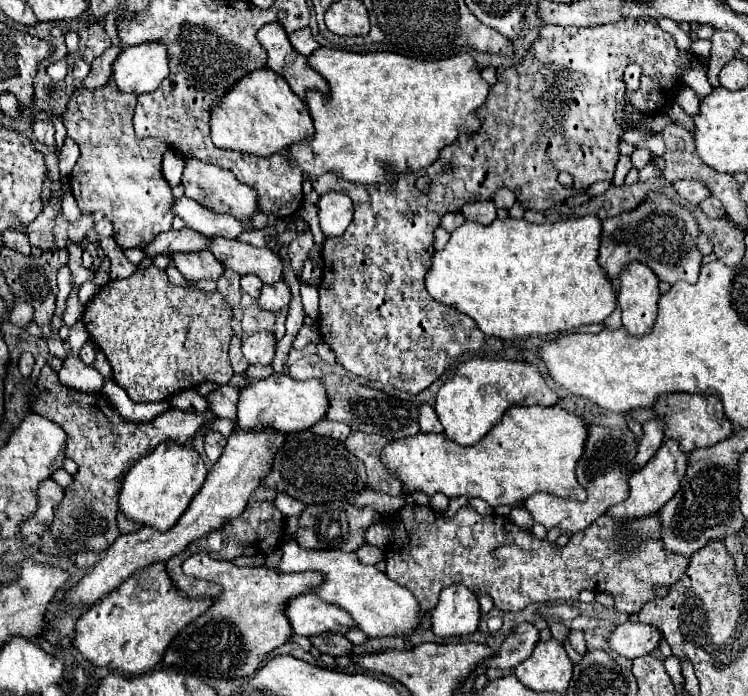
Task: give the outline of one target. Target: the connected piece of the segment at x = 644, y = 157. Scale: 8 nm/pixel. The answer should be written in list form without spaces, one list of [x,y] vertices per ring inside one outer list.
[[[638,148],[638,150],[634,150],[634,154],[632,154],[632,164],[634,164],[634,168],[644,168],[650,160],[652,160],[652,152],[646,150],[646,148]]]

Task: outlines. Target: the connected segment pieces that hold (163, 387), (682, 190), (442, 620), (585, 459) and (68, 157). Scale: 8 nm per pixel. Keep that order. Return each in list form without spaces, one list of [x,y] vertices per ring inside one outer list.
[[[148,266],[144,270],[136,270],[130,278],[110,280],[106,286],[102,286],[86,306],[82,322],[86,324],[92,342],[106,354],[116,384],[124,388],[134,402],[160,402],[178,392],[192,390],[208,380],[228,384],[228,380],[234,376],[228,358],[228,344],[234,336],[230,316],[232,308],[218,290],[204,292],[174,286],[164,270]]]
[[[676,180],[674,188],[686,202],[694,204],[700,204],[702,200],[712,196],[712,192],[708,192],[708,186],[702,180]]]
[[[454,584],[440,594],[440,602],[432,612],[432,632],[440,638],[468,636],[476,632],[480,616],[478,596],[462,584]]]
[[[588,426],[588,440],[584,448],[584,456],[580,458],[580,464],[576,466],[576,476],[580,486],[586,490],[588,498],[584,502],[578,500],[560,500],[558,496],[552,496],[548,492],[536,492],[536,496],[530,496],[524,504],[526,510],[534,516],[536,522],[544,524],[546,528],[560,528],[566,534],[574,534],[580,530],[586,530],[598,516],[602,516],[610,506],[622,502],[628,492],[628,476],[634,470],[634,456],[636,456],[636,436],[632,430],[616,430],[616,428],[604,428],[604,426]]]
[[[66,138],[64,146],[62,146],[62,150],[60,150],[60,174],[62,174],[62,176],[68,176],[68,174],[70,174],[72,166],[74,166],[76,160],[78,160],[78,154],[80,154],[78,144],[76,144],[74,140]]]

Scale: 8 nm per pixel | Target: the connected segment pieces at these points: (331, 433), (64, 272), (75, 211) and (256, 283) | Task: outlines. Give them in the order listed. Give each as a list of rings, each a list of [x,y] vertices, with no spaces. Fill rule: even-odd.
[[[322,420],[320,424],[314,424],[312,428],[308,428],[312,434],[318,434],[318,436],[328,436],[328,438],[334,438],[334,440],[340,440],[344,442],[350,434],[350,428],[346,424],[340,424],[340,422],[330,422],[330,420]]]
[[[68,265],[63,266],[58,271],[57,285],[58,293],[56,300],[56,310],[54,310],[54,314],[56,314],[56,316],[60,316],[60,314],[64,312],[64,308],[66,308],[66,301],[70,294],[71,272]]]
[[[70,192],[64,195],[61,203],[61,209],[63,216],[67,221],[74,220],[75,215],[81,214],[77,202]]]
[[[246,274],[246,276],[242,276],[242,290],[246,292],[246,294],[250,294],[254,300],[260,296],[260,288],[262,288],[264,284],[262,284],[262,280],[258,278],[258,276],[254,276],[254,274]]]

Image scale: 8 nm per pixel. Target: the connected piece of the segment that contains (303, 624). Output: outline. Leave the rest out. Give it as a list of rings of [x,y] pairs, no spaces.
[[[302,594],[290,600],[286,616],[294,628],[294,634],[318,636],[324,632],[346,634],[356,628],[356,622],[338,606],[332,606],[318,598],[316,594]]]

